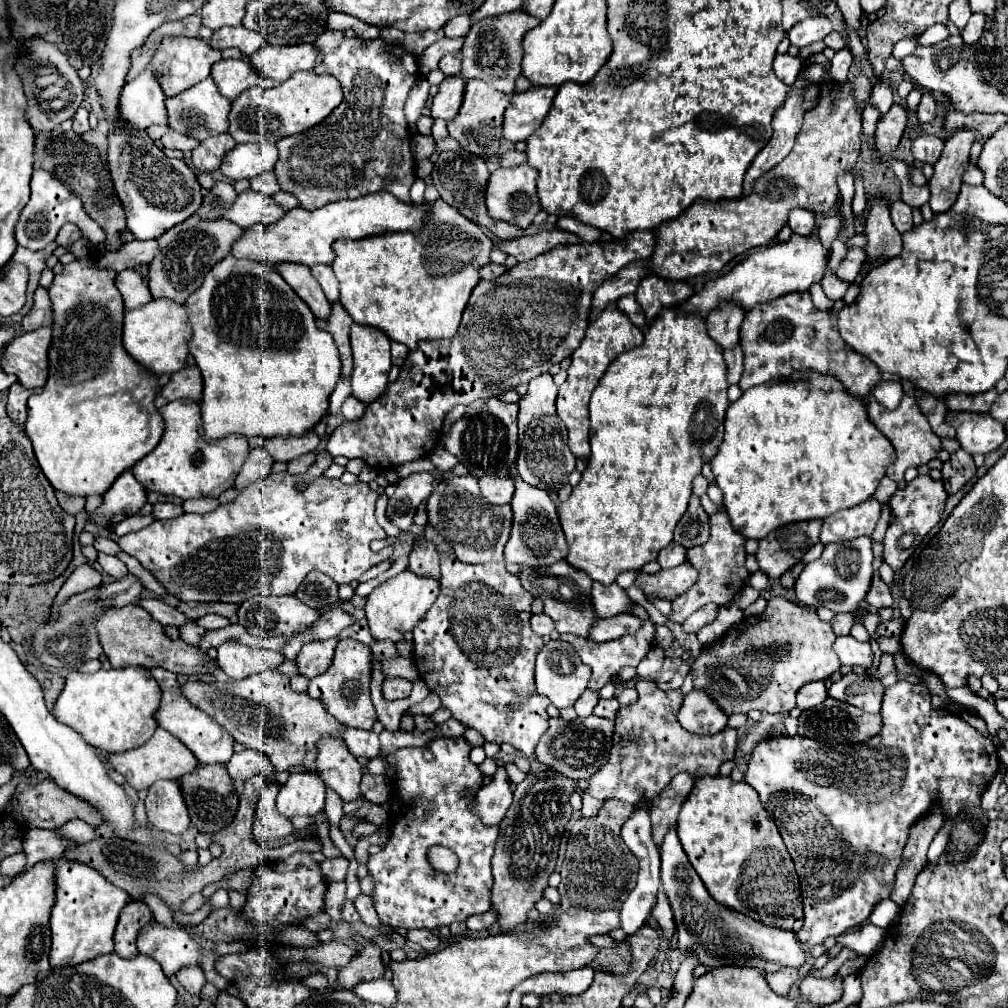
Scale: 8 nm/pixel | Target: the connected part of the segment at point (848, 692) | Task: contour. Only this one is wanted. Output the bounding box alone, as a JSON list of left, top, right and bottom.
[829,673,883,713]

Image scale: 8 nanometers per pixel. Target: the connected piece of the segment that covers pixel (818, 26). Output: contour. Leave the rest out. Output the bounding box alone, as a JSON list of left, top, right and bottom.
[787,17,833,47]

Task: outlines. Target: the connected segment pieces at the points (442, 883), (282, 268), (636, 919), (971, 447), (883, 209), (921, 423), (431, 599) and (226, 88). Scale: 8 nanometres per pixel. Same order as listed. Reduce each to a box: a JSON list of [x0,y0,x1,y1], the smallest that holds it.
[[369,737,499,929],[277,263,331,319],[621,803,661,935],[947,411,1007,455],[865,199,903,259],[866,395,941,481],[365,569,439,641],[211,57,263,101]]

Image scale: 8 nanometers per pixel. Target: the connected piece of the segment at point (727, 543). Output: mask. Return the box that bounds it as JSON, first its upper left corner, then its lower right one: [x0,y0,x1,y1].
[667,507,749,623]

